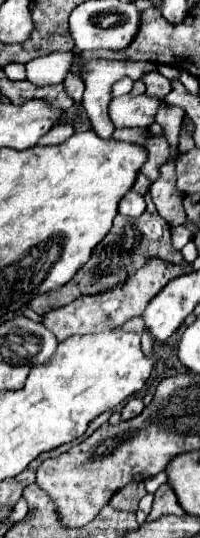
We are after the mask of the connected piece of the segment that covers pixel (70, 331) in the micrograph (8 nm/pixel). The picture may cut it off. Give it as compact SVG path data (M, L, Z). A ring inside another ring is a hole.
M149 262L149 266L143 266L141 272L137 272L133 278L129 278L129 282L125 282L125 286L117 288L117 290L109 290L105 294L97 294L97 296L85 296L79 298L77 302L71 302L69 306L63 306L61 310L53 310L49 314L45 314L43 318L43 326L47 330L51 330L55 334L55 338L61 342L69 336L83 336L83 334L97 334L97 332L105 332L105 330L113 330L123 326L129 318L133 316L141 316L147 308L147 304L157 296L157 292L175 276L183 274L183 264L177 266L165 266L165 262Z

